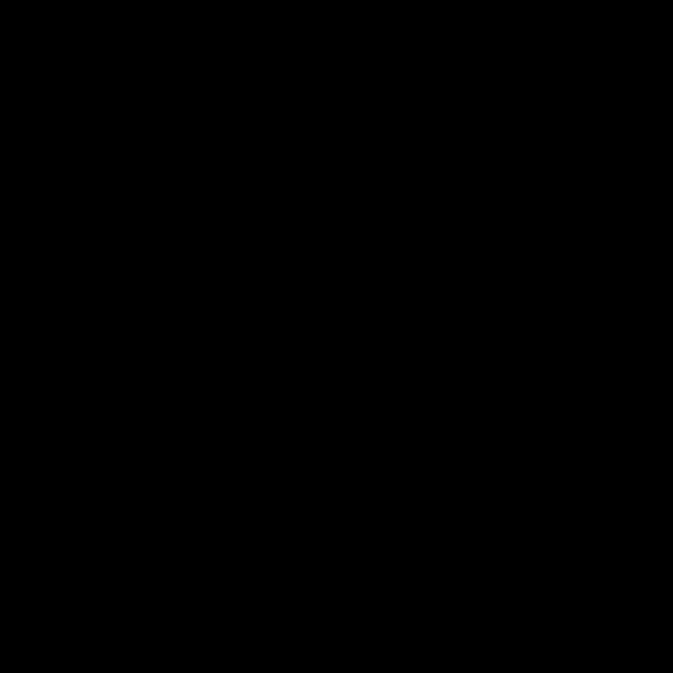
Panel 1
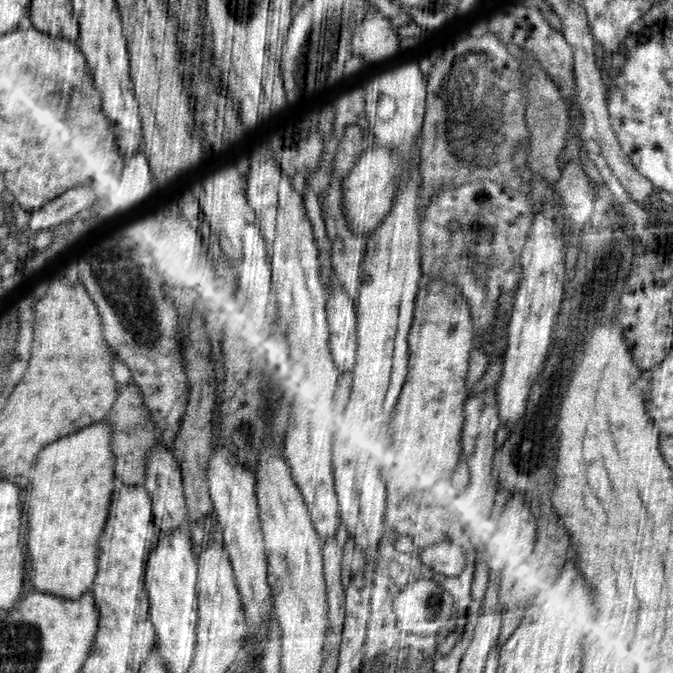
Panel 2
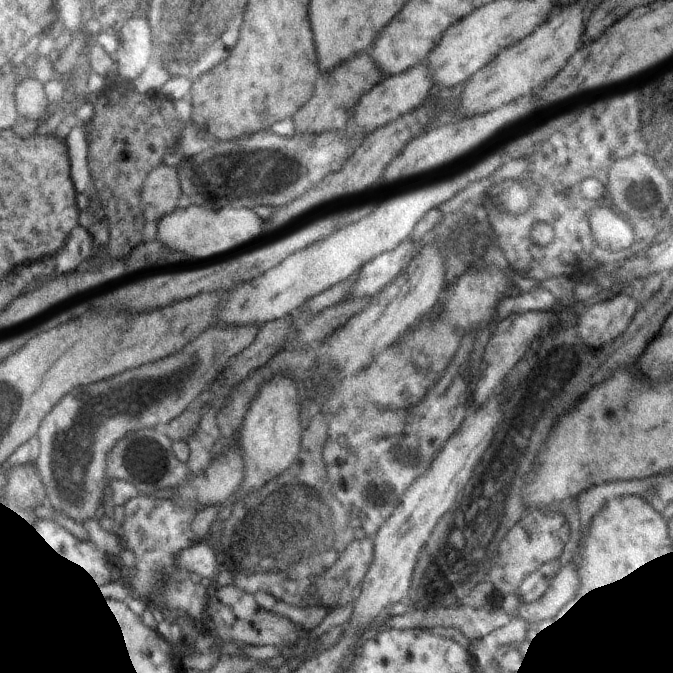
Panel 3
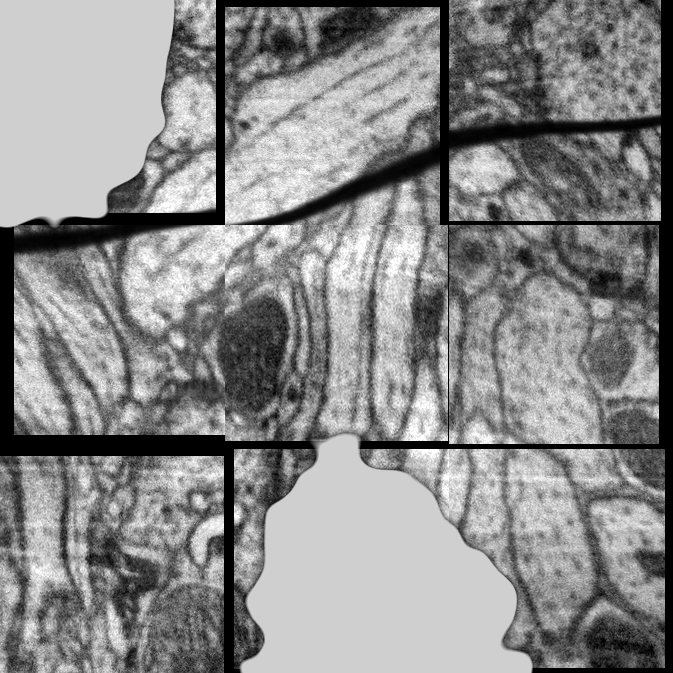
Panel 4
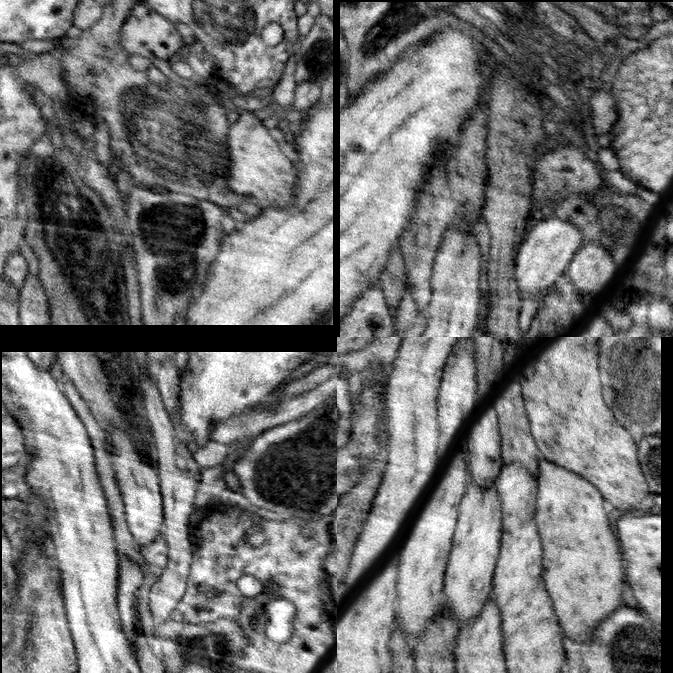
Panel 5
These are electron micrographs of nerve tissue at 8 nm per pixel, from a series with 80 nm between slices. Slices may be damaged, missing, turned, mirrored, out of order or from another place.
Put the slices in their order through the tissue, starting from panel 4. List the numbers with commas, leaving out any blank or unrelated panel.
4, 5, 3, 2

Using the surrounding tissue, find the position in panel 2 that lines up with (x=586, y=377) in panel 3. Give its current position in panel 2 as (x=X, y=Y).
(x=554, y=465)

